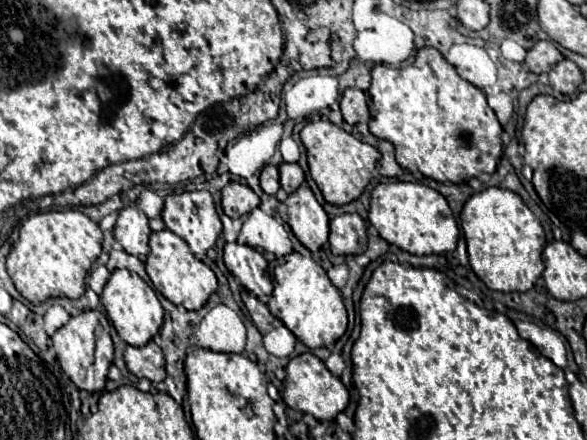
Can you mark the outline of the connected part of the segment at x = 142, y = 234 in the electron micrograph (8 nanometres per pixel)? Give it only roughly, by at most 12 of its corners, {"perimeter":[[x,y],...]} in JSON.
{"perimeter":[[140,208],[118,212],[114,238],[128,254],[150,252],[148,218]]}

